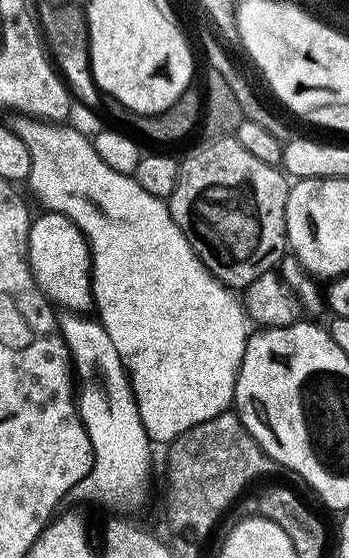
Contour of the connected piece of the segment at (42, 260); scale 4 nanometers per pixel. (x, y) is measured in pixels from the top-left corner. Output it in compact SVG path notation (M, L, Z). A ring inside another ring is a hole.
M42 211L30 222L28 239L26 240L26 256L30 272L34 275L35 283L41 287L42 292L50 298L55 306L63 305L66 311L86 311L92 305L92 262L90 260L90 244L86 236L63 213Z

